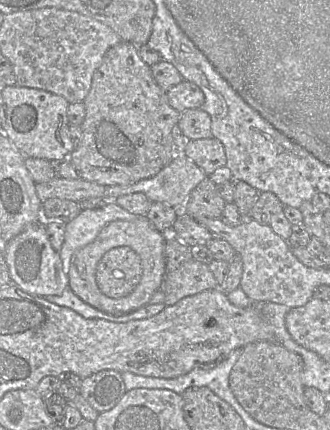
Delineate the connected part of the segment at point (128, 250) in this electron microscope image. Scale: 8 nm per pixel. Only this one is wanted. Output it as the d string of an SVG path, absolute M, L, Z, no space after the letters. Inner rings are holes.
M118 246L107 251L96 268L96 282L109 298L129 295L142 277L140 256L129 246Z

